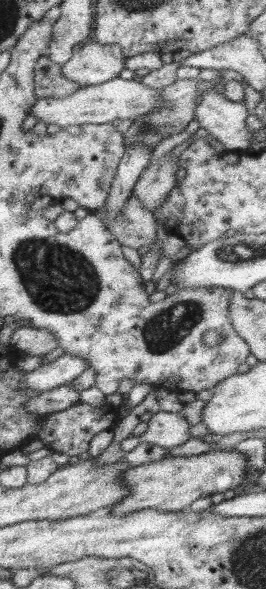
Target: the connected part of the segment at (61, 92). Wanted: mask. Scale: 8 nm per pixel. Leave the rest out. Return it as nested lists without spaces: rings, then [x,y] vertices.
[[[40,57],[33,71],[33,91],[37,100],[52,97],[64,99],[80,89],[76,83],[64,77],[62,66],[48,57]]]

